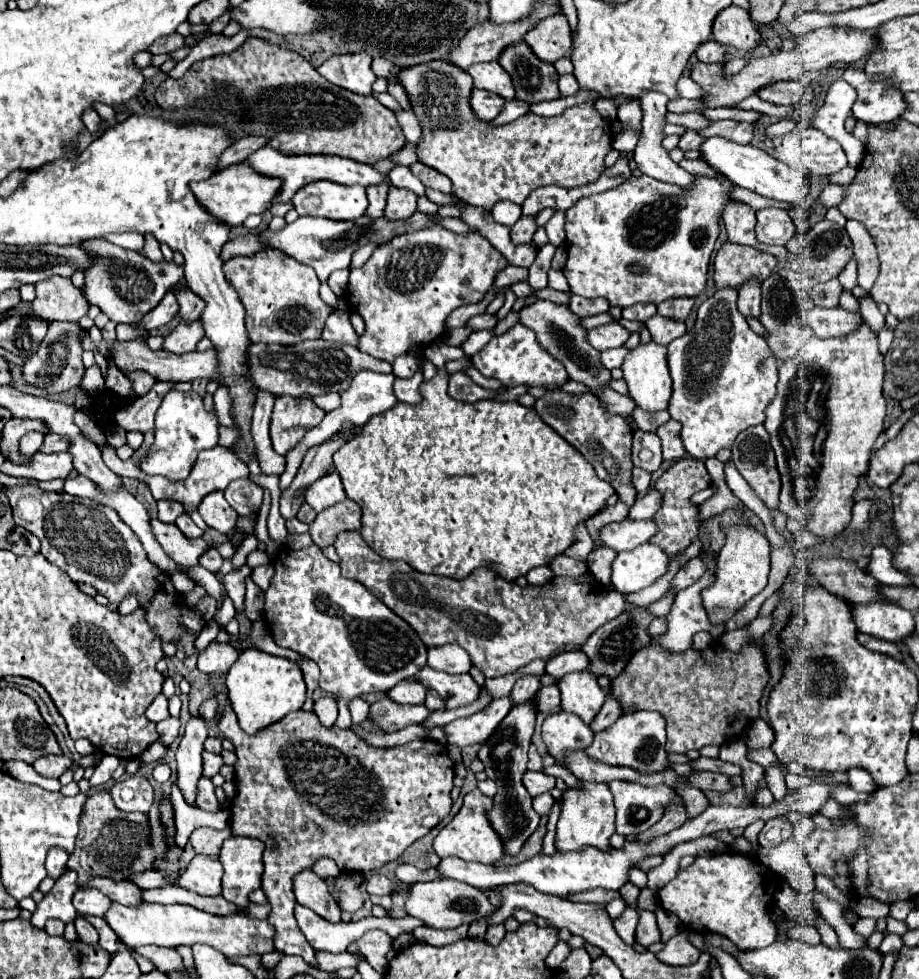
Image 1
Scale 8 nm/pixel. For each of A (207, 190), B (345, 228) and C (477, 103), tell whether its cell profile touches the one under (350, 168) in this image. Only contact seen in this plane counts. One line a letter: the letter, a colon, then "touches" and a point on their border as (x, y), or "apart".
A: touches (266, 176)
B: apart
C: apart

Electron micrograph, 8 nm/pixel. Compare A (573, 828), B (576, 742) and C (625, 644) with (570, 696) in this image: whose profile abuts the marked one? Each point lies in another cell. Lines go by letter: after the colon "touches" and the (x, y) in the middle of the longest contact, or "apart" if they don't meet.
A: apart
B: touches (577, 716)
C: touches (591, 673)

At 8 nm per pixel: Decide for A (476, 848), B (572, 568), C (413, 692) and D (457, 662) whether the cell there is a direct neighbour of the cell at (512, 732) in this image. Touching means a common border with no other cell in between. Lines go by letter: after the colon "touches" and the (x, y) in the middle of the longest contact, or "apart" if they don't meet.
A: touches (495, 829)
B: apart
C: apart
D: apart

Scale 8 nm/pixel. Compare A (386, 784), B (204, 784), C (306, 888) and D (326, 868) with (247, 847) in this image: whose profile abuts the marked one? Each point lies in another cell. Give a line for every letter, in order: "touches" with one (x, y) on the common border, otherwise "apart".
A: touches (262, 854)
B: apart
C: apart
D: apart

